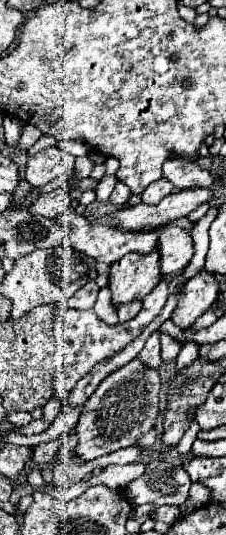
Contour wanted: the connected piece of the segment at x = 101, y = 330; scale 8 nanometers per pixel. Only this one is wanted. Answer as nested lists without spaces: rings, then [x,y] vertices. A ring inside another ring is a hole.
[[[163,278],[151,294],[143,298],[143,308],[131,322],[123,322],[117,326],[109,326],[103,320],[95,316],[93,310],[71,310],[65,306],[59,306],[59,318],[55,324],[55,340],[57,340],[57,352],[55,352],[55,380],[53,380],[53,394],[59,398],[59,402],[65,402],[73,386],[79,378],[83,378],[97,362],[115,356],[119,350],[123,350],[129,342],[133,342],[143,328],[161,312],[165,306],[165,300],[169,296],[169,282]]]

